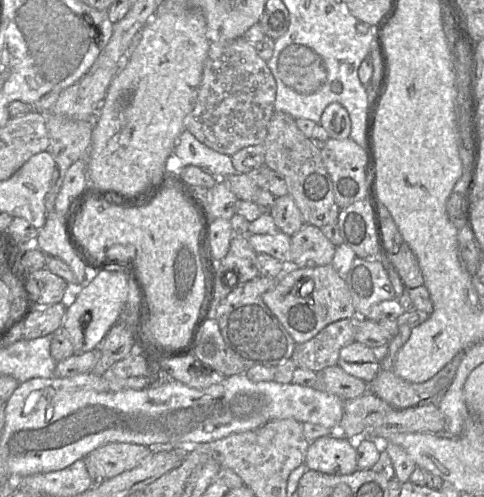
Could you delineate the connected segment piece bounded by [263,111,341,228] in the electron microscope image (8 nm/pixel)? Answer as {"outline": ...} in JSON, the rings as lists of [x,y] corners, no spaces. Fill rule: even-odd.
{"outline":[[[284,112],[273,113],[263,142],[264,165],[284,176],[288,194],[300,210],[305,224],[322,228],[337,222],[341,209],[335,201],[333,183],[323,164],[321,150],[298,128],[295,120]]]}

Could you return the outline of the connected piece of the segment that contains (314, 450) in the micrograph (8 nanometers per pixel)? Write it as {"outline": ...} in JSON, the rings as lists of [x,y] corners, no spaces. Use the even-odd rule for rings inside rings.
{"outline":[[[337,432],[309,443],[304,463],[308,469],[331,475],[347,475],[358,469],[355,441]]]}

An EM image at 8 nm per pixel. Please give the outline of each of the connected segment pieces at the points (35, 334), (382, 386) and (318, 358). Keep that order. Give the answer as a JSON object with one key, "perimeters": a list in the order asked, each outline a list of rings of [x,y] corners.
{"perimeters":[[[[62,302],[36,305],[24,321],[23,339],[31,340],[53,334],[62,327],[66,308]]],[[[459,352],[433,377],[422,383],[408,382],[394,372],[380,368],[369,384],[369,391],[396,409],[406,409],[415,403],[438,405],[449,389],[462,358],[463,352]]],[[[345,318],[323,328],[312,339],[296,344],[291,359],[296,367],[318,372],[338,365],[340,350],[355,341],[356,318]]]]}

